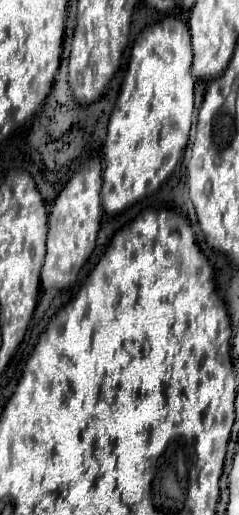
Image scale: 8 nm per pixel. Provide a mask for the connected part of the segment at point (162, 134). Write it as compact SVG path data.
M164 18L138 36L101 150L102 204L110 216L156 192L176 168L192 128L194 76L190 66L190 30L180 18Z

